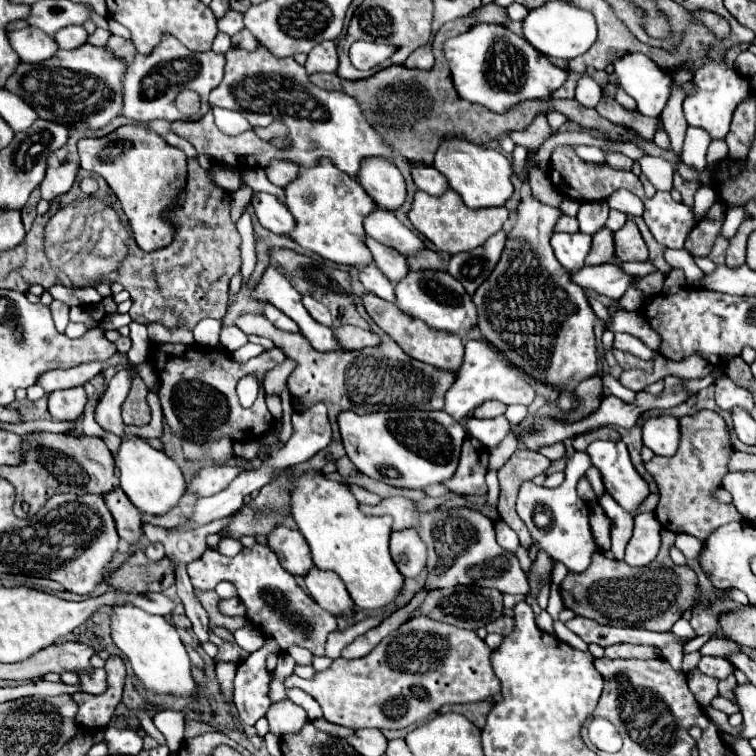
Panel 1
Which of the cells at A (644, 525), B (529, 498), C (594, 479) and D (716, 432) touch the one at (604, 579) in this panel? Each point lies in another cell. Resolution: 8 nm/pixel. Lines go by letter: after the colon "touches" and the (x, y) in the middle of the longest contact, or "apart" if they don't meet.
A: touches (653, 559)
B: touches (587, 567)
C: apart
D: touches (669, 530)

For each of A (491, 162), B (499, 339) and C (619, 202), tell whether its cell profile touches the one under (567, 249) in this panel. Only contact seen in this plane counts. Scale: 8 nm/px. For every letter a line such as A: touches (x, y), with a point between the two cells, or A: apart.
A: apart
B: touches (556, 256)
C: apart

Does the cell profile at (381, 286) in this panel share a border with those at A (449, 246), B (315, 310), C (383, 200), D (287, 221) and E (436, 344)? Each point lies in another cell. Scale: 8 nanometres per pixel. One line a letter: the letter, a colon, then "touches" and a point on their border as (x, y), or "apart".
A: apart
B: apart
C: apart
D: apart
E: touches (381, 297)

